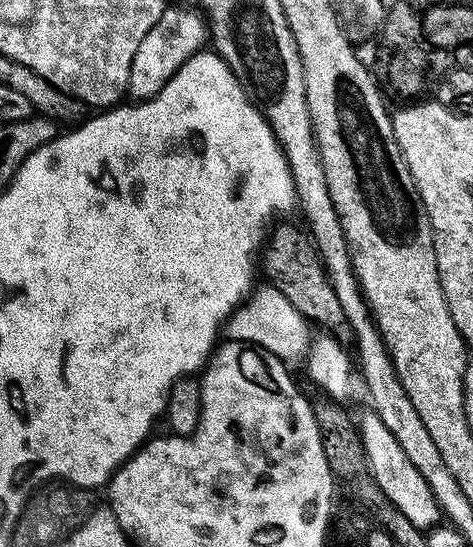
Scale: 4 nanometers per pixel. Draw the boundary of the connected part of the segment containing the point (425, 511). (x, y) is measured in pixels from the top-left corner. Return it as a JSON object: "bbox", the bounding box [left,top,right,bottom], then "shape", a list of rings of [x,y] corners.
{"bbox":[357,410,441,530],"shape":[[[365,410],[360,414],[359,420],[357,416],[357,429],[367,455],[367,465],[371,468],[377,486],[381,486],[385,498],[389,498],[389,502],[393,502],[393,506],[397,506],[397,510],[401,510],[401,514],[405,514],[405,518],[413,522],[413,526],[424,530],[436,527],[441,520],[439,503],[433,498],[425,478],[417,474],[417,466],[409,462],[408,456],[397,444],[397,439],[393,438],[388,427],[381,422],[381,418],[372,410]]]}

